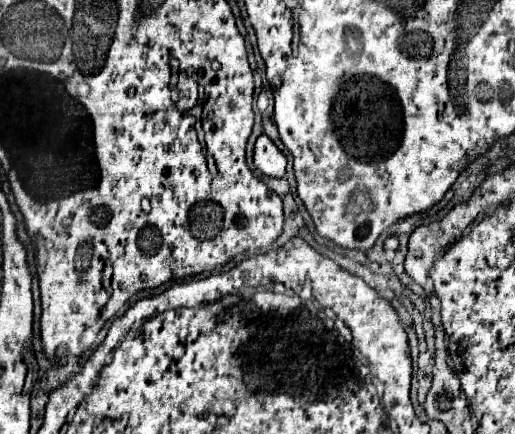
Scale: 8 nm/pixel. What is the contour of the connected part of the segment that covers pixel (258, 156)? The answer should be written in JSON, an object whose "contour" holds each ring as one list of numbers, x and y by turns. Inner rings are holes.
{"contour":[[260,136,254,146,254,166,272,178,282,178,286,174,286,156,274,146,268,136]]}

